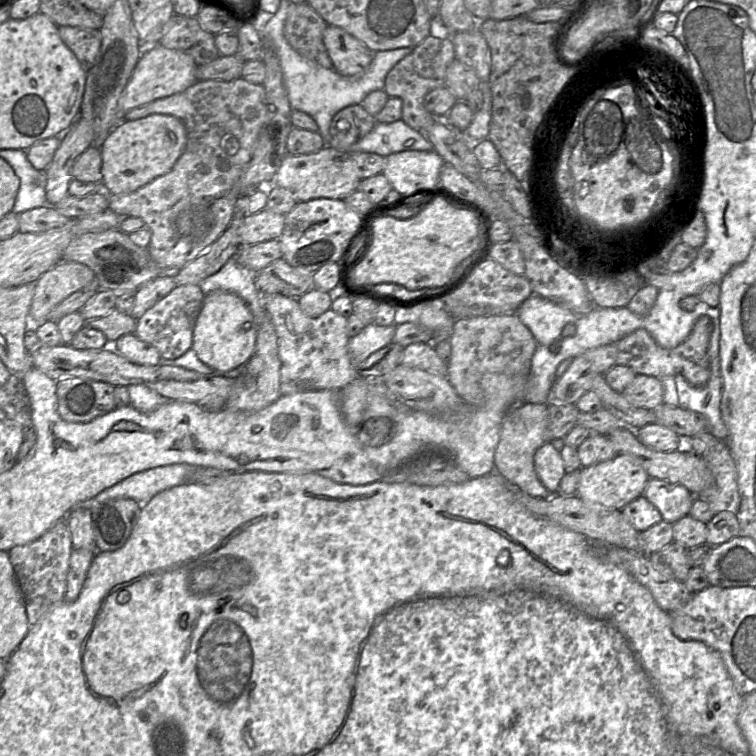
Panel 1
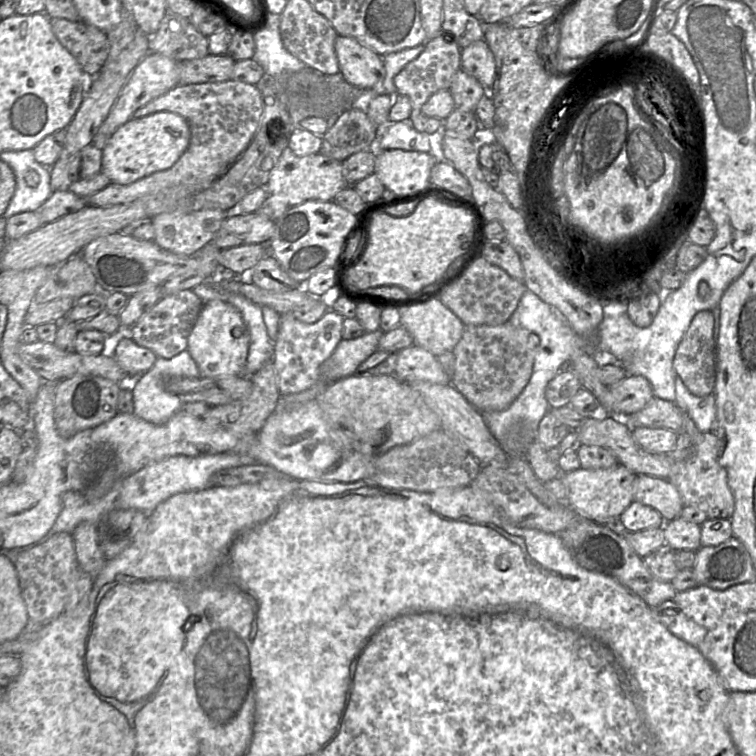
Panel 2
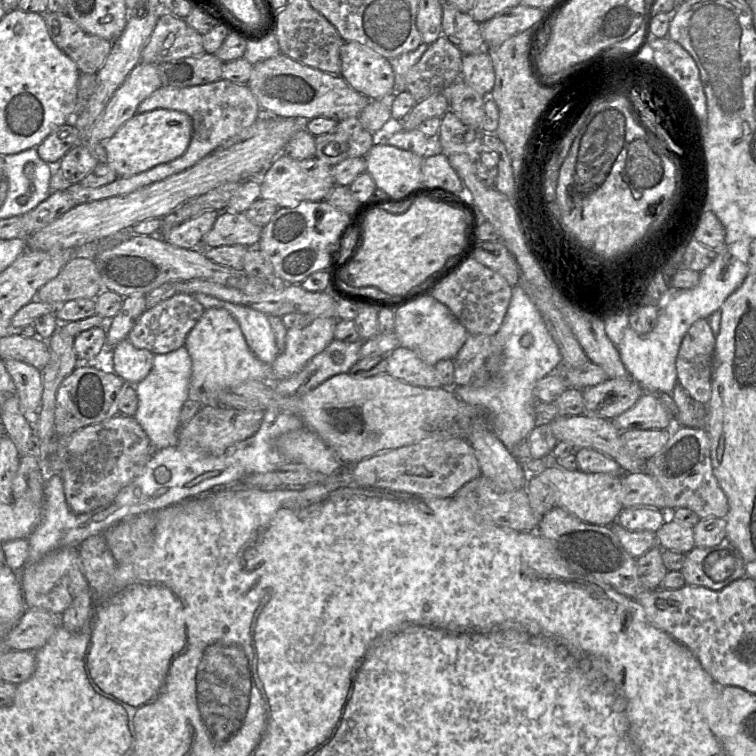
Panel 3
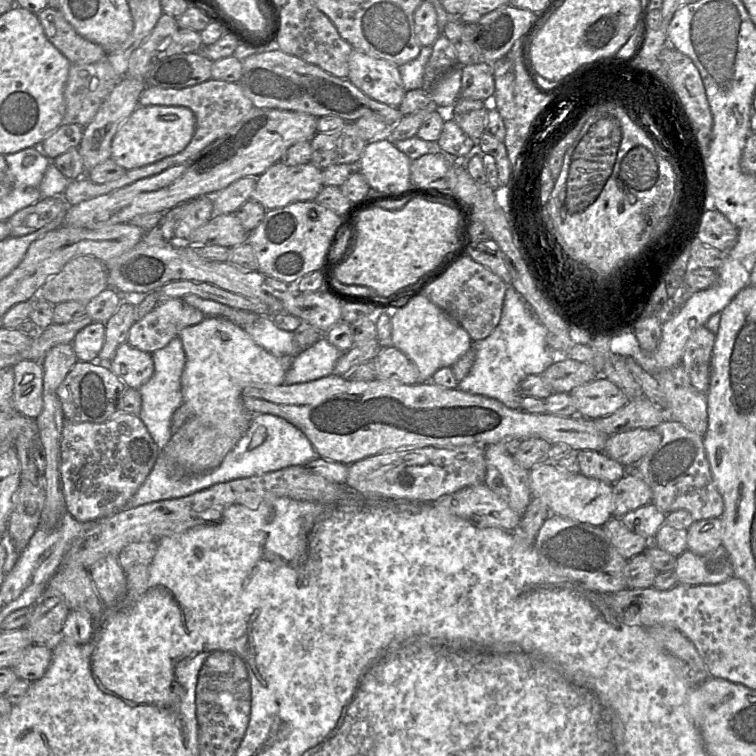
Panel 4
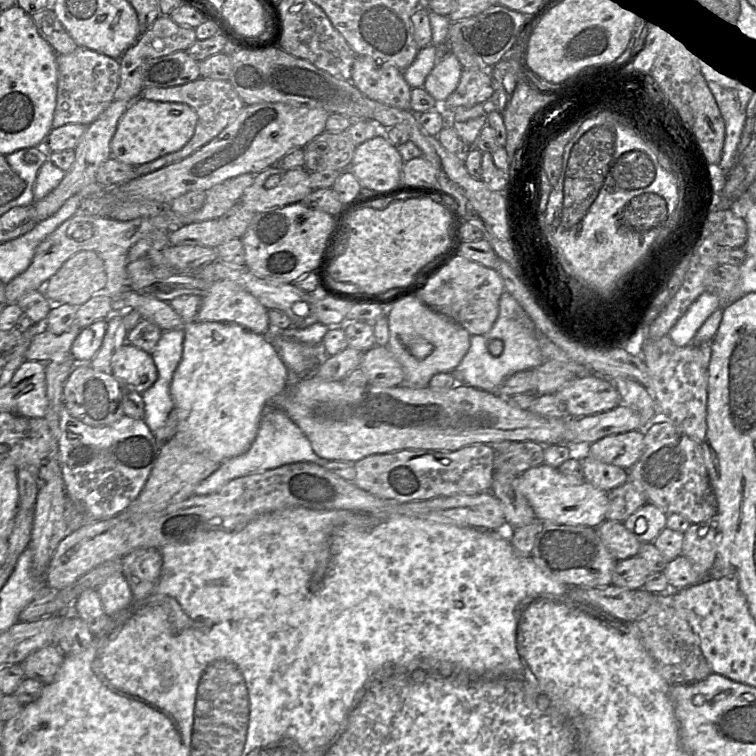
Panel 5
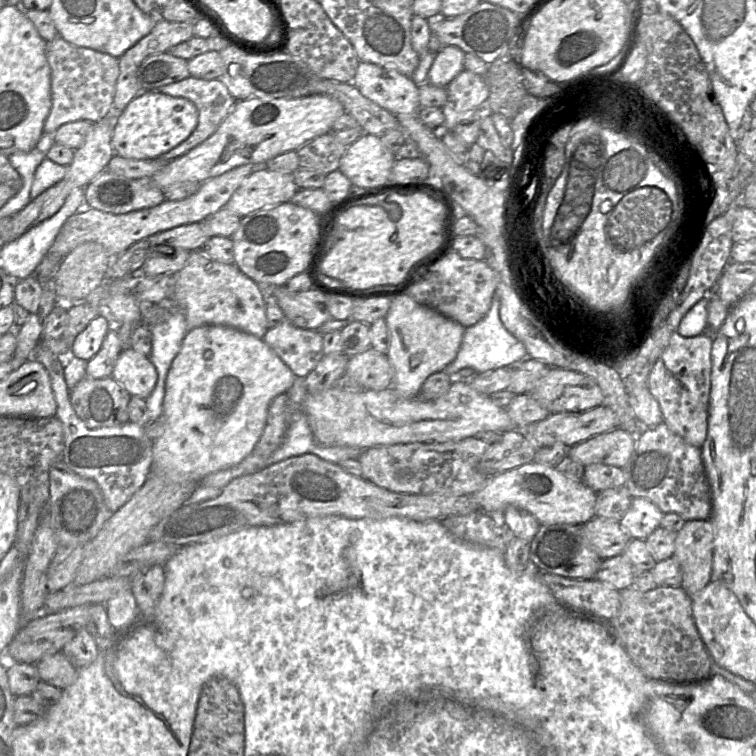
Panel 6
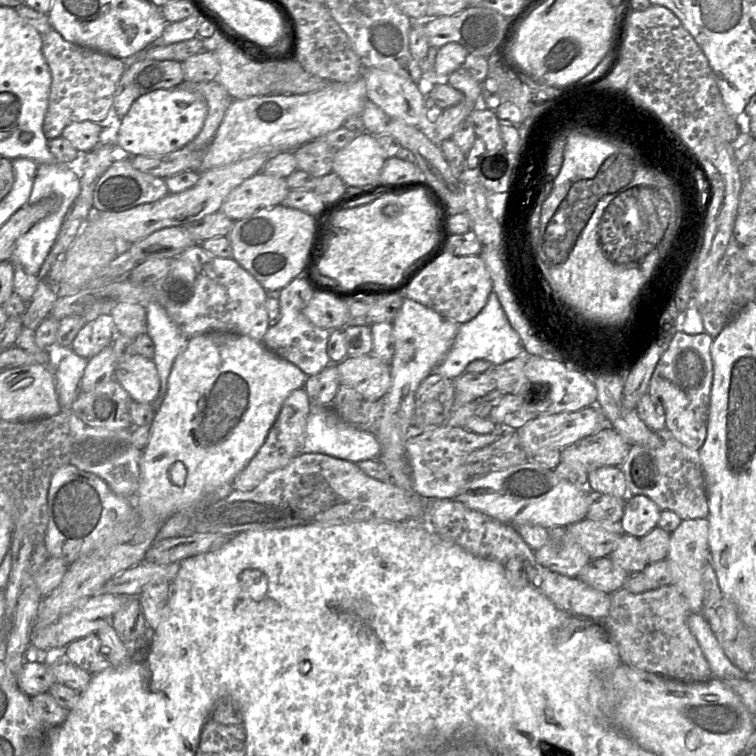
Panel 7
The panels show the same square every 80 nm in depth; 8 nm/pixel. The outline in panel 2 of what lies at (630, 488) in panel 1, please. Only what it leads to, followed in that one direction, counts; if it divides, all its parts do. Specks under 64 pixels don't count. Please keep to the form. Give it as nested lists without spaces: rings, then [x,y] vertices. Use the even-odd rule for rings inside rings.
[[[617,463],[607,469],[583,469],[561,473],[568,491],[567,503],[578,516],[602,524],[606,519],[619,519],[624,510],[634,501],[636,474]]]

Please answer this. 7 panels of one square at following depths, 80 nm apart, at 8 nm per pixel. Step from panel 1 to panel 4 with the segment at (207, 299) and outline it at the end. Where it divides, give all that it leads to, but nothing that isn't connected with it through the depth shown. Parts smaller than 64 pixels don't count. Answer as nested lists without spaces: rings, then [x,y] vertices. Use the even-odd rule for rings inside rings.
[[[206,316],[200,323],[185,327],[179,332],[186,355],[186,363],[181,375],[181,391],[184,404],[188,405],[193,417],[197,417],[204,424],[213,427],[221,433],[241,438],[248,430],[252,416],[241,401],[243,389],[251,385],[270,384],[281,385],[286,375],[286,360],[266,351],[255,343],[252,337],[240,326],[220,316]]]

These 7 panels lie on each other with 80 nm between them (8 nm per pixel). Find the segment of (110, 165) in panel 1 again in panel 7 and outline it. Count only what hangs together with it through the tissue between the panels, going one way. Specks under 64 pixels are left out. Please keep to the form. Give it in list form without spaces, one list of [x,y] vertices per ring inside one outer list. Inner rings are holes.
[[[181,88],[158,89],[139,96],[125,116],[115,121],[113,142],[124,156],[154,156],[181,149],[201,131],[207,115],[205,98]]]

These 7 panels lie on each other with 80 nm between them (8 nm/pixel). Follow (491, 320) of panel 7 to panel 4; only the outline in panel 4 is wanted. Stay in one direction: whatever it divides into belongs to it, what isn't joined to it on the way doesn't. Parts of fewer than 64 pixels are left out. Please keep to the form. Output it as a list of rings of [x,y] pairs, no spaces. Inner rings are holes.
[[[512,286],[507,288],[499,324],[487,338],[473,341],[473,347],[476,360],[457,388],[495,399],[515,410],[520,409],[524,397],[519,392],[519,383],[529,375],[541,375],[557,357],[546,341],[545,328],[530,314]]]

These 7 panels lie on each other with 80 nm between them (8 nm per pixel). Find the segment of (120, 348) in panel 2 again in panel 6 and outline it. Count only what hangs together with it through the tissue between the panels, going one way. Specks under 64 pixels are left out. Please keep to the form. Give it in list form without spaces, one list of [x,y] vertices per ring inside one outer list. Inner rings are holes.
[[[124,348],[115,363],[112,377],[119,382],[131,396],[144,400],[151,394],[157,383],[157,370],[148,356]]]

